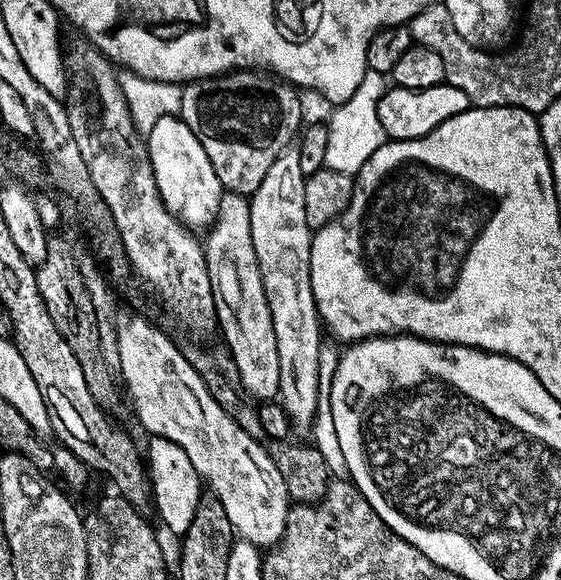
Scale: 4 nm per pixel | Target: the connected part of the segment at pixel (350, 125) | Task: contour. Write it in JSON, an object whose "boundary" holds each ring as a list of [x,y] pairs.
{"boundary":[[[368,69],[366,75],[362,75],[362,83],[358,83],[354,95],[350,95],[350,99],[331,110],[332,118],[327,118],[326,121],[330,135],[324,160],[327,168],[354,175],[360,170],[362,163],[366,163],[366,159],[370,159],[370,155],[374,155],[374,151],[378,151],[378,147],[384,145],[386,138],[382,131],[382,122],[378,120],[378,103],[385,88],[385,74]]]}

